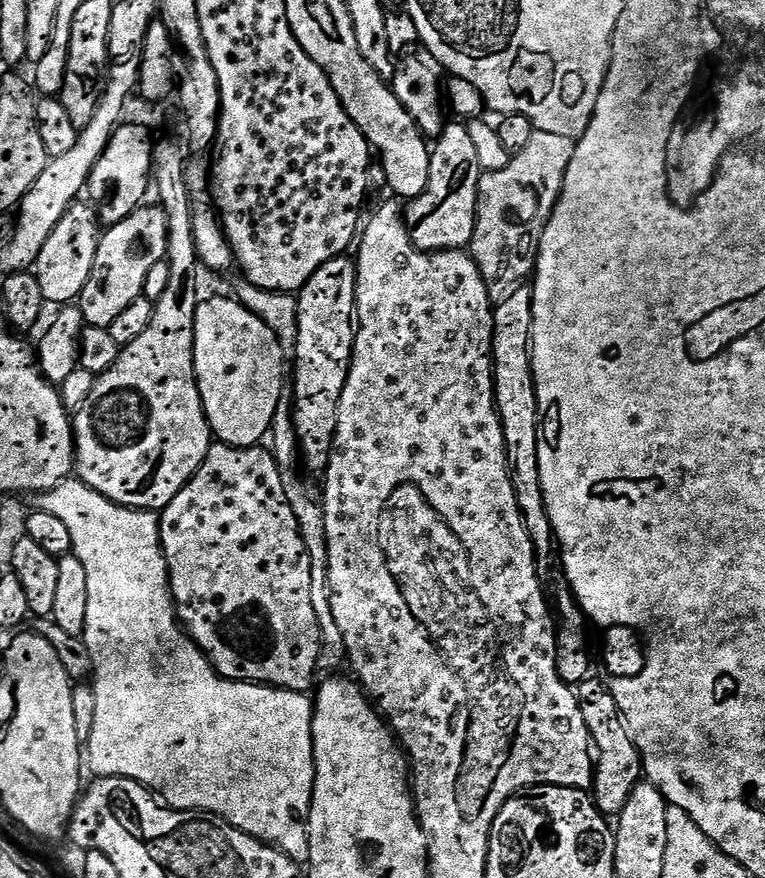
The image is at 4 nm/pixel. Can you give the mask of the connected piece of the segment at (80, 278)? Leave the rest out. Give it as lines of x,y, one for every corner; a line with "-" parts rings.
77,202
66,210
62,222
58,222
54,234
46,240
46,246
42,246
42,254
38,254
34,265
38,286
42,286
42,294
49,305
68,306
79,301
90,278
90,270
94,270
94,254
98,254
101,235
100,218
91,203

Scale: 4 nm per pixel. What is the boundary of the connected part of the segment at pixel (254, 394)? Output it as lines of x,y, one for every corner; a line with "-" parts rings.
212,296
209,300
201,299
196,305
194,318
194,370
196,385
202,398
204,413
212,428
213,437
221,444
235,448
255,448
260,440
269,435
274,414
285,399
286,374
284,378
284,355
286,349
280,339
255,316
245,304
228,296

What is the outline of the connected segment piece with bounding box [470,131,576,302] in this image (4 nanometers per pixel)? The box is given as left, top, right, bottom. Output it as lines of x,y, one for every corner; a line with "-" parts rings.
533,131
530,142
526,142
526,146
522,146
522,150
511,157
507,166
493,172
485,171
481,175
476,195
476,225
470,255
486,282
486,290
493,302
510,298
514,290
525,287
535,273
540,239
550,222
550,214
560,193
564,191
566,170
570,166
570,158
574,158
575,149
576,141
562,134

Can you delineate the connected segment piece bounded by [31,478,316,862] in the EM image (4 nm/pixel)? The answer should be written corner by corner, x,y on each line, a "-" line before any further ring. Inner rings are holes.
79,478
64,480
48,492
37,492
31,500
31,507
35,511
54,514
54,518
62,518
62,522
66,522
72,539
72,552
80,559
86,570
88,597
86,598
86,622
83,637
90,650
96,690
94,730
90,730
90,734
86,737
87,767
89,764
96,771
97,777
121,776
143,784
145,788
158,794
159,799
167,807
175,808
177,812
199,812
220,816
226,822
230,822
230,826
250,834
255,840
270,844
273,848
279,848
291,860
307,861
310,854
308,815
316,777
314,750
312,749
313,701
302,692
289,692
287,688
274,688
243,680
226,680
216,673
204,651
193,642
184,625
180,623
180,617
176,614
176,604
172,601
172,585
168,583
168,563
164,557
164,547
160,544
160,517
155,511
127,508
121,504
115,504
110,498
98,494
98,490
86,486

